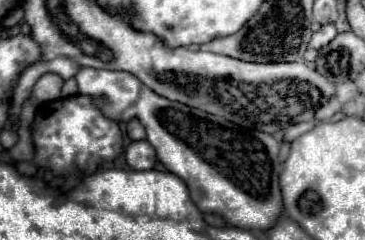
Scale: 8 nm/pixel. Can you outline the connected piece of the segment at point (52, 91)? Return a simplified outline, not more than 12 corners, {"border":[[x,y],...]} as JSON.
{"border":[[45,72],[35,88],[33,98],[51,102],[61,96],[63,78]]}

